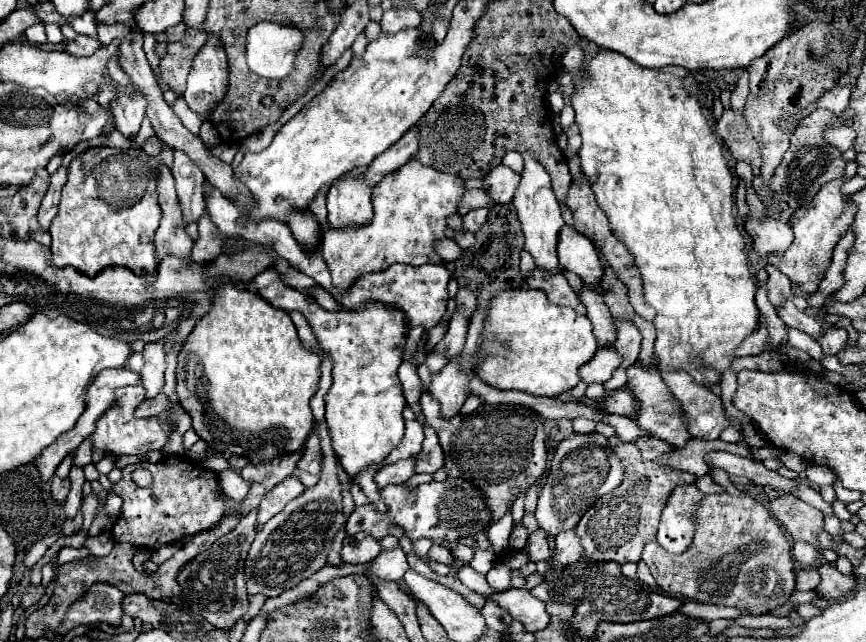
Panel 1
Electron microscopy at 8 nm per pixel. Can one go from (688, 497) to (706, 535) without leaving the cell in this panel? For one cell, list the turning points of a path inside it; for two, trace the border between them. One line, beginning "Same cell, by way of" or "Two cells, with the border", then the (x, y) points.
Two cells, with the border (656, 540), (670, 553), (685, 553), (693, 543), (697, 531), (697, 508), (705, 495)

